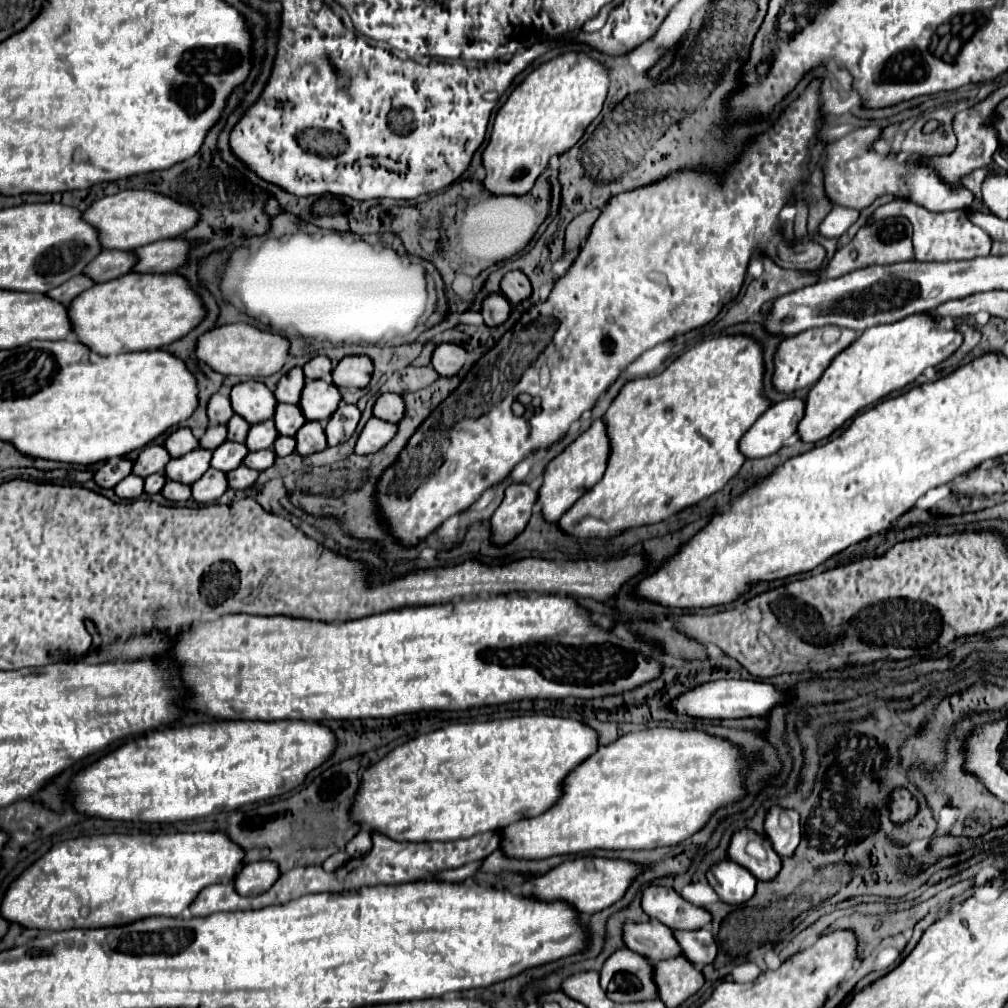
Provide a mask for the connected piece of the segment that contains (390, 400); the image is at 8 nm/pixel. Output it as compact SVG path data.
M381 394L379 400L375 402L373 416L397 424L405 416L405 402L401 394Z

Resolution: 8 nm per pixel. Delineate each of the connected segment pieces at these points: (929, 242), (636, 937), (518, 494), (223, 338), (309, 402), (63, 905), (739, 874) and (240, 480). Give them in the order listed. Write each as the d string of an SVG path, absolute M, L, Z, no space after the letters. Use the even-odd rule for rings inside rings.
M891 200L883 206L879 206L865 222L871 224L875 220L887 218L887 216L907 216L913 224L913 254L915 260L929 260L929 262L949 262L949 260L969 260L969 258L977 258L977 256L987 256L991 250L991 240L989 236L975 226L969 220L969 212L967 210L953 210L953 212L931 212L925 210L923 206L917 206L915 202L907 202L907 200Z
M657 920L645 924L625 924L623 940L629 950L647 956L653 964L681 956L681 946L677 946L673 930Z
M511 484L505 490L505 500L491 518L495 544L507 544L525 528L537 498L539 492L529 484Z
M225 324L217 326L209 332L205 332L199 342L197 342L197 358L207 362L215 372L219 374L239 374L239 376L251 376L251 378L261 378L261 376L271 376L277 374L283 364L287 362L289 356L289 338L275 334L275 332L265 332L259 330L251 324Z
M313 380L305 384L299 404L307 420L315 420L325 426L331 414L341 404L341 400L343 400L341 392L337 390L335 384L325 382L325 380Z
M177 832L177 834L101 834L81 836L57 842L45 856L29 866L7 890L1 914L9 922L39 930L69 930L69 928L111 928L127 926L149 916L181 916L191 906L197 894L219 882L235 882L235 874L243 868L245 850L229 842L221 832ZM87 906L91 916L81 918L79 910Z
M731 860L715 864L707 872L707 880L725 904L747 902L755 894L755 886L757 886L757 878L753 878L749 870L745 870L743 866Z
M239 466L237 470L227 472L227 480L229 480L229 488L233 490L245 490L251 488L255 484L255 480L259 478L257 470L251 470L247 466Z

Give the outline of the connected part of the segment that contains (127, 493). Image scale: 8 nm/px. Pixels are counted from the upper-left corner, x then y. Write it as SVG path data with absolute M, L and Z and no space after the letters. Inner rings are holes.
M129 474L127 478L123 478L117 486L115 486L115 494L119 498L127 498L127 500L135 500L143 494L143 478Z

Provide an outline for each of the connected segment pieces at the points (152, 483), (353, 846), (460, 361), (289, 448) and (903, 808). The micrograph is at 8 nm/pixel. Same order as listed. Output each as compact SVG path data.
M165 474L147 476L147 478L145 478L145 492L147 492L147 494L157 494L157 492L165 486L165 482L167 482Z
M359 830L359 834L355 834L351 840L349 840L349 846L347 846L347 854L351 858L363 854L363 852L369 852L371 848L371 834L367 830Z
M439 344L433 352L431 366L439 376L455 376L467 362L467 350L457 344Z
M281 436L281 438L277 438L277 442L273 444L273 450L275 450L275 454L277 456L289 456L291 452L295 452L295 438L291 438L291 436Z
M905 788L895 790L891 794L891 820L893 822L905 822L909 816L915 814L915 810L917 810L917 800Z

